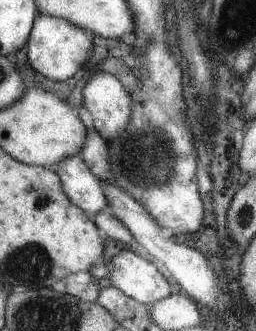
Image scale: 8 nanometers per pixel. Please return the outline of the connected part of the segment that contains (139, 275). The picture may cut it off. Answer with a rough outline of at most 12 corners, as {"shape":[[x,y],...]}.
{"shape":[[121,250],[111,257],[110,286],[137,303],[169,295],[151,261]]}

